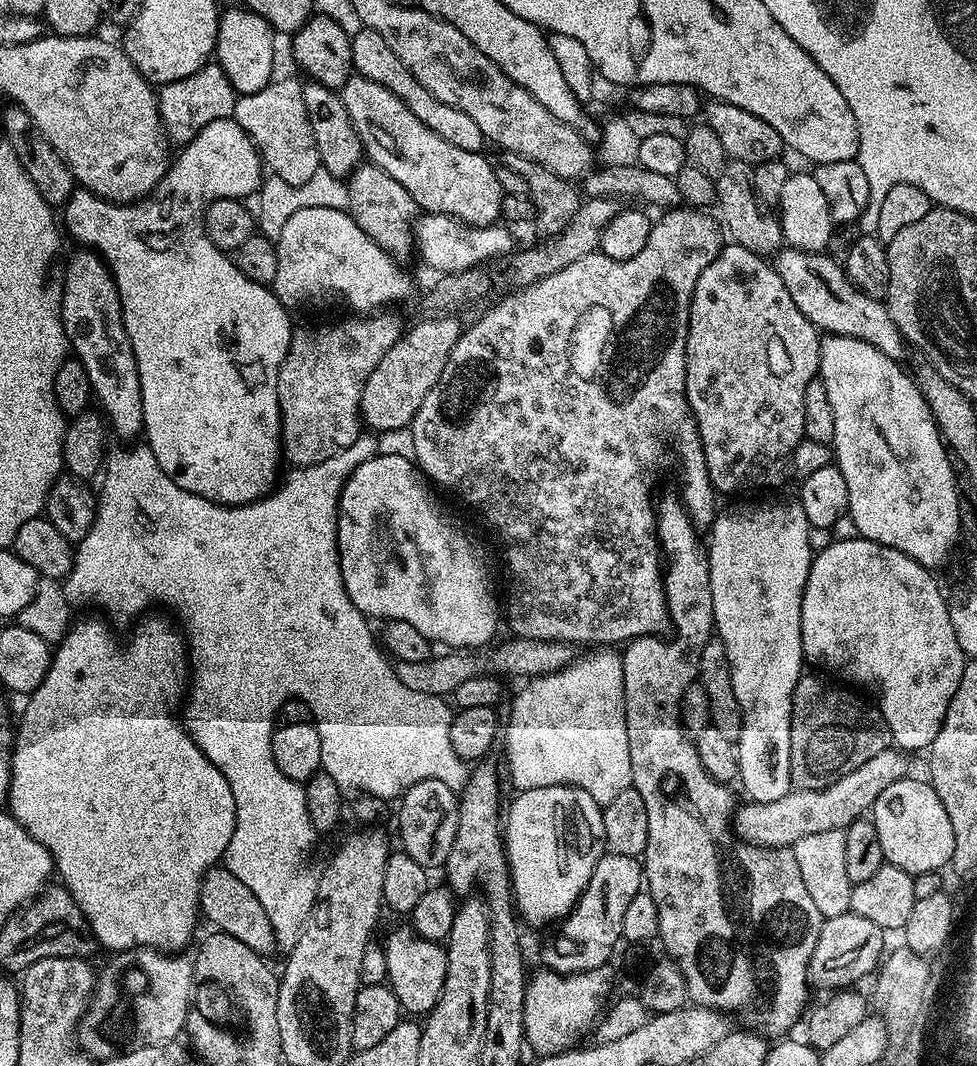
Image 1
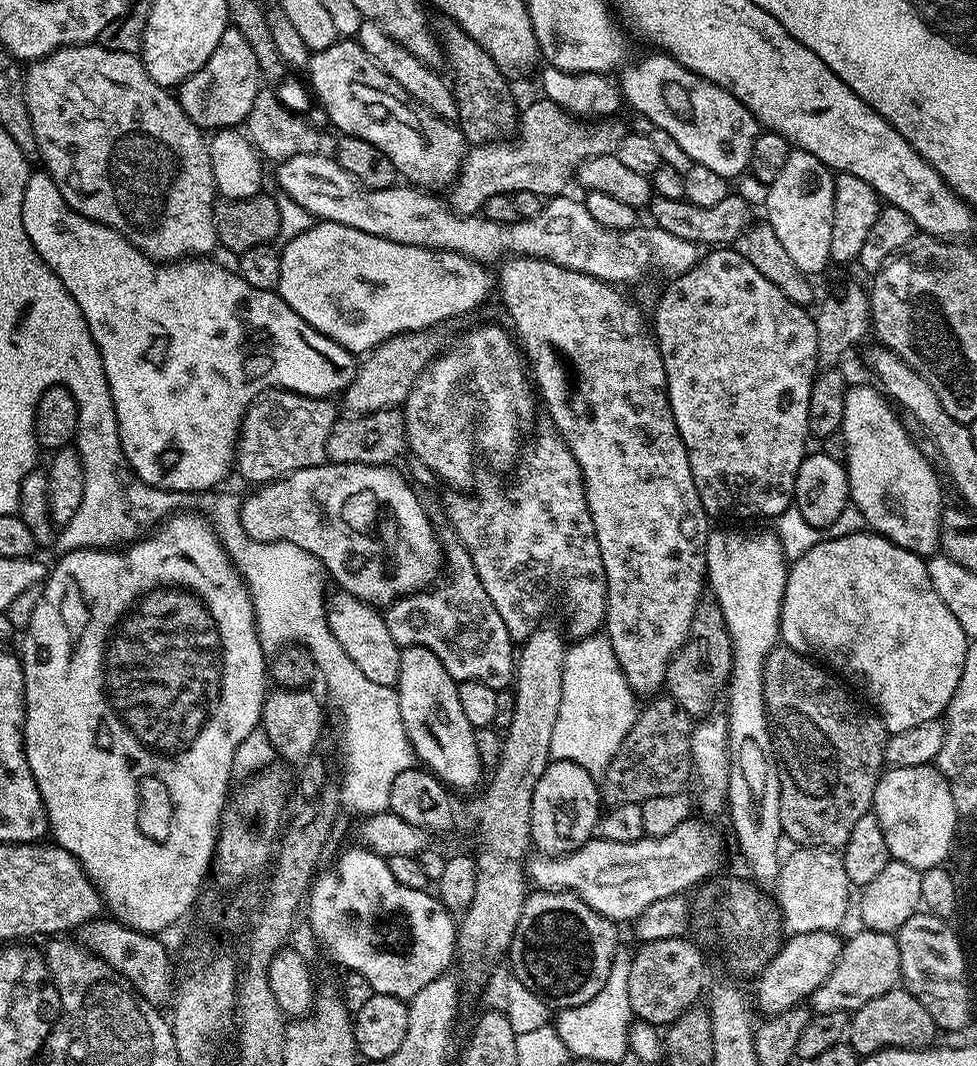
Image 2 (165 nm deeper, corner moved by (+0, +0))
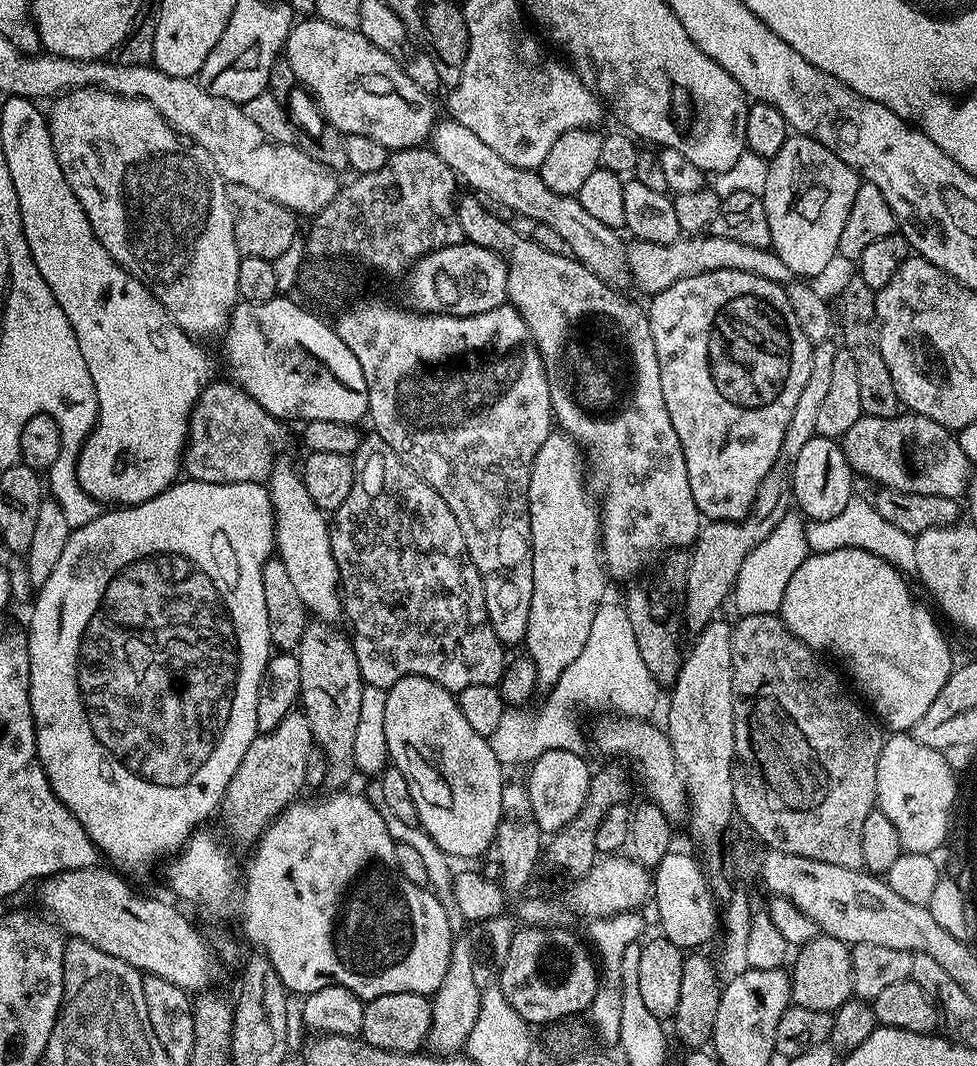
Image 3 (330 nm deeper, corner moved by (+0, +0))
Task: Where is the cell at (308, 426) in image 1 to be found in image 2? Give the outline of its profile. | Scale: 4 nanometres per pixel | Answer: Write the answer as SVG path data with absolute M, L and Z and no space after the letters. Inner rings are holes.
M273 390L264 393L250 405L240 424L240 437L236 440L235 471L240 471L241 478L249 480L252 486L263 486L274 480L282 480L292 472L325 463L328 460L326 442L338 419L332 403L328 398L303 396L299 390Z

